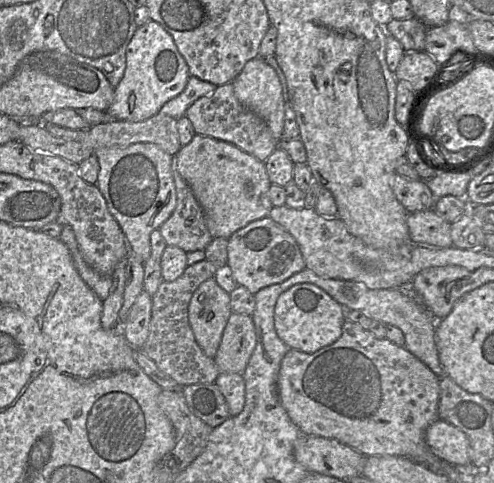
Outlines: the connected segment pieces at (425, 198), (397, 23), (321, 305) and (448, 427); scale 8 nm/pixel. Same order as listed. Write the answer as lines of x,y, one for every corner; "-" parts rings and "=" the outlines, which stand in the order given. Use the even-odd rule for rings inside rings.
395,174
392,179
392,190
408,213
434,210
437,198
428,188
426,181
410,180
=
416,17
391,19
385,26
388,35
392,35
402,45
405,52
424,51
428,27
=
311,283
297,284
283,292
276,302
275,329
290,349
313,354
341,337
347,319
346,312
343,306
318,286
=
443,420
432,423
425,432
429,449
443,461
457,467
471,467
469,440
464,432

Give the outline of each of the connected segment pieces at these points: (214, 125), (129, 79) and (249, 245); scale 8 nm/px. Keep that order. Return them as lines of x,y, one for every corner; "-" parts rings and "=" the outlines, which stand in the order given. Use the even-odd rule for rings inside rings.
232,83
217,86
212,93
197,99
186,110
185,117
192,123
196,134
233,144
262,162
265,162
278,147
278,141
273,138
265,121
238,101
234,94
=
156,21
137,27
126,48
124,75
114,88
114,99
106,113
116,121
139,122
156,115
162,106
180,94
190,74
172,36
=
269,217
249,223
228,238
227,264
237,284
248,289
253,295
306,269
296,240

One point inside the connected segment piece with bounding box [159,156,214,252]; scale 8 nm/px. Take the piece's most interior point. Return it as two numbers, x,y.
186,228

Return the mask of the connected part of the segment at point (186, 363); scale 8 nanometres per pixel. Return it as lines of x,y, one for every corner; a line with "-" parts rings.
208,260
187,266
184,273
172,282
160,283
152,296
149,335
140,349
157,367
181,387
191,384
215,383
220,374
214,359
205,355
197,344
188,319
188,306
195,290
204,281
214,277
217,268

